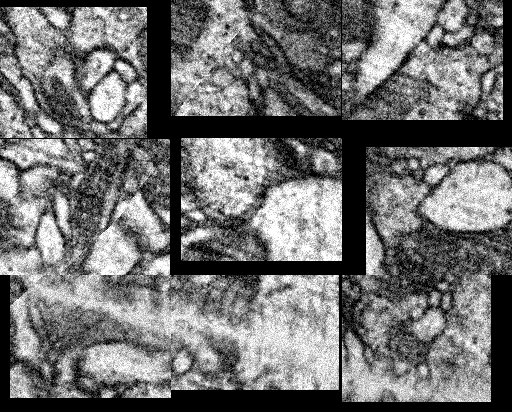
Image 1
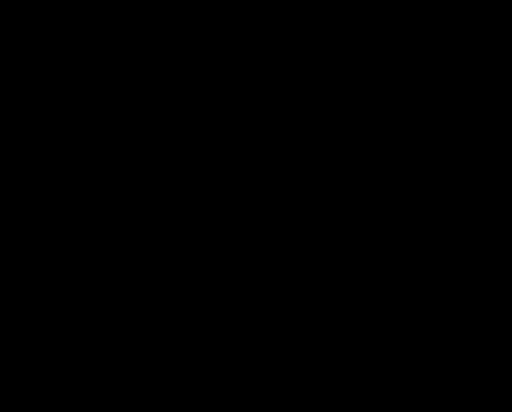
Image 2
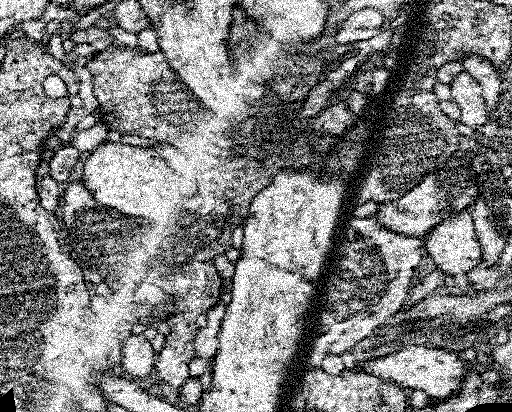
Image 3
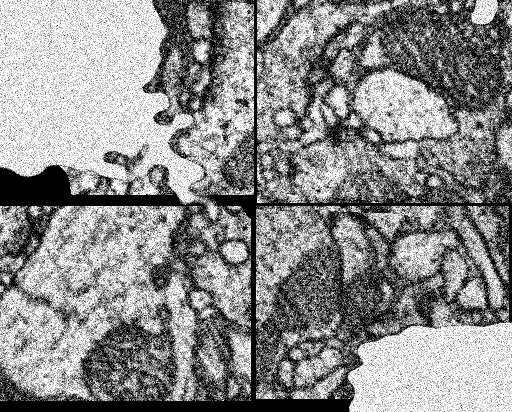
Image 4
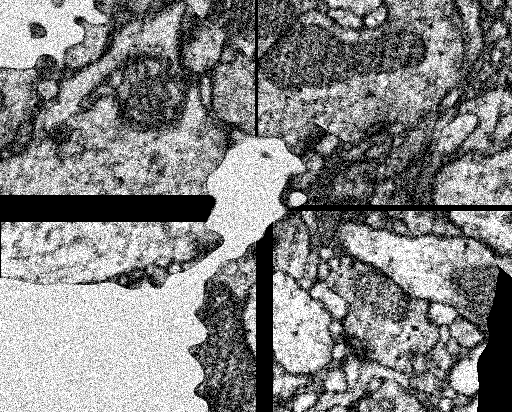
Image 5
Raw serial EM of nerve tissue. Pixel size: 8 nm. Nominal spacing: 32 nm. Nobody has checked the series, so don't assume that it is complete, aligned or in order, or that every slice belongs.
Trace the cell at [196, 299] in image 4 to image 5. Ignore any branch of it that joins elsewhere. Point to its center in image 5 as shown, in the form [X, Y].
[47, 88]

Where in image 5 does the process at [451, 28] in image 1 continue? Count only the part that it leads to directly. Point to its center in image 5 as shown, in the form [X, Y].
[468, 335]

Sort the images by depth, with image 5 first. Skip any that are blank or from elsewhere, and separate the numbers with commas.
5, 4, 3, 1

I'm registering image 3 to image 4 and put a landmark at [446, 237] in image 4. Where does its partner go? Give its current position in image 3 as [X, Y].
[462, 284]

